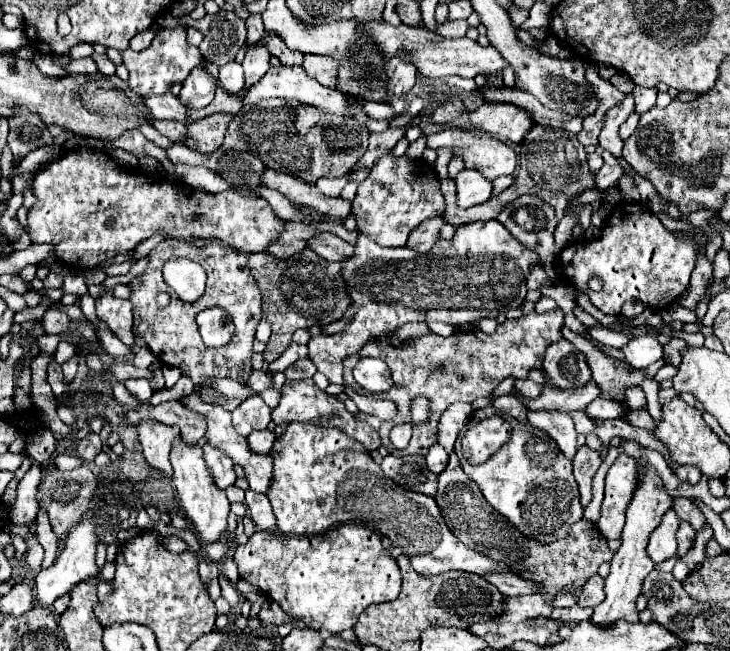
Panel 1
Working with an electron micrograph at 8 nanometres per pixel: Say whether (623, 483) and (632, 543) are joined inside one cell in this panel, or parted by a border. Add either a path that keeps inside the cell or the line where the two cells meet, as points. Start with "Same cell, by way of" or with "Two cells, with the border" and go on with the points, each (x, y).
Two cells, with the border (621, 540), (621, 533), (626, 519), (625, 509), (629, 504), (630, 498), (633, 496), (638, 479), (636, 461)

